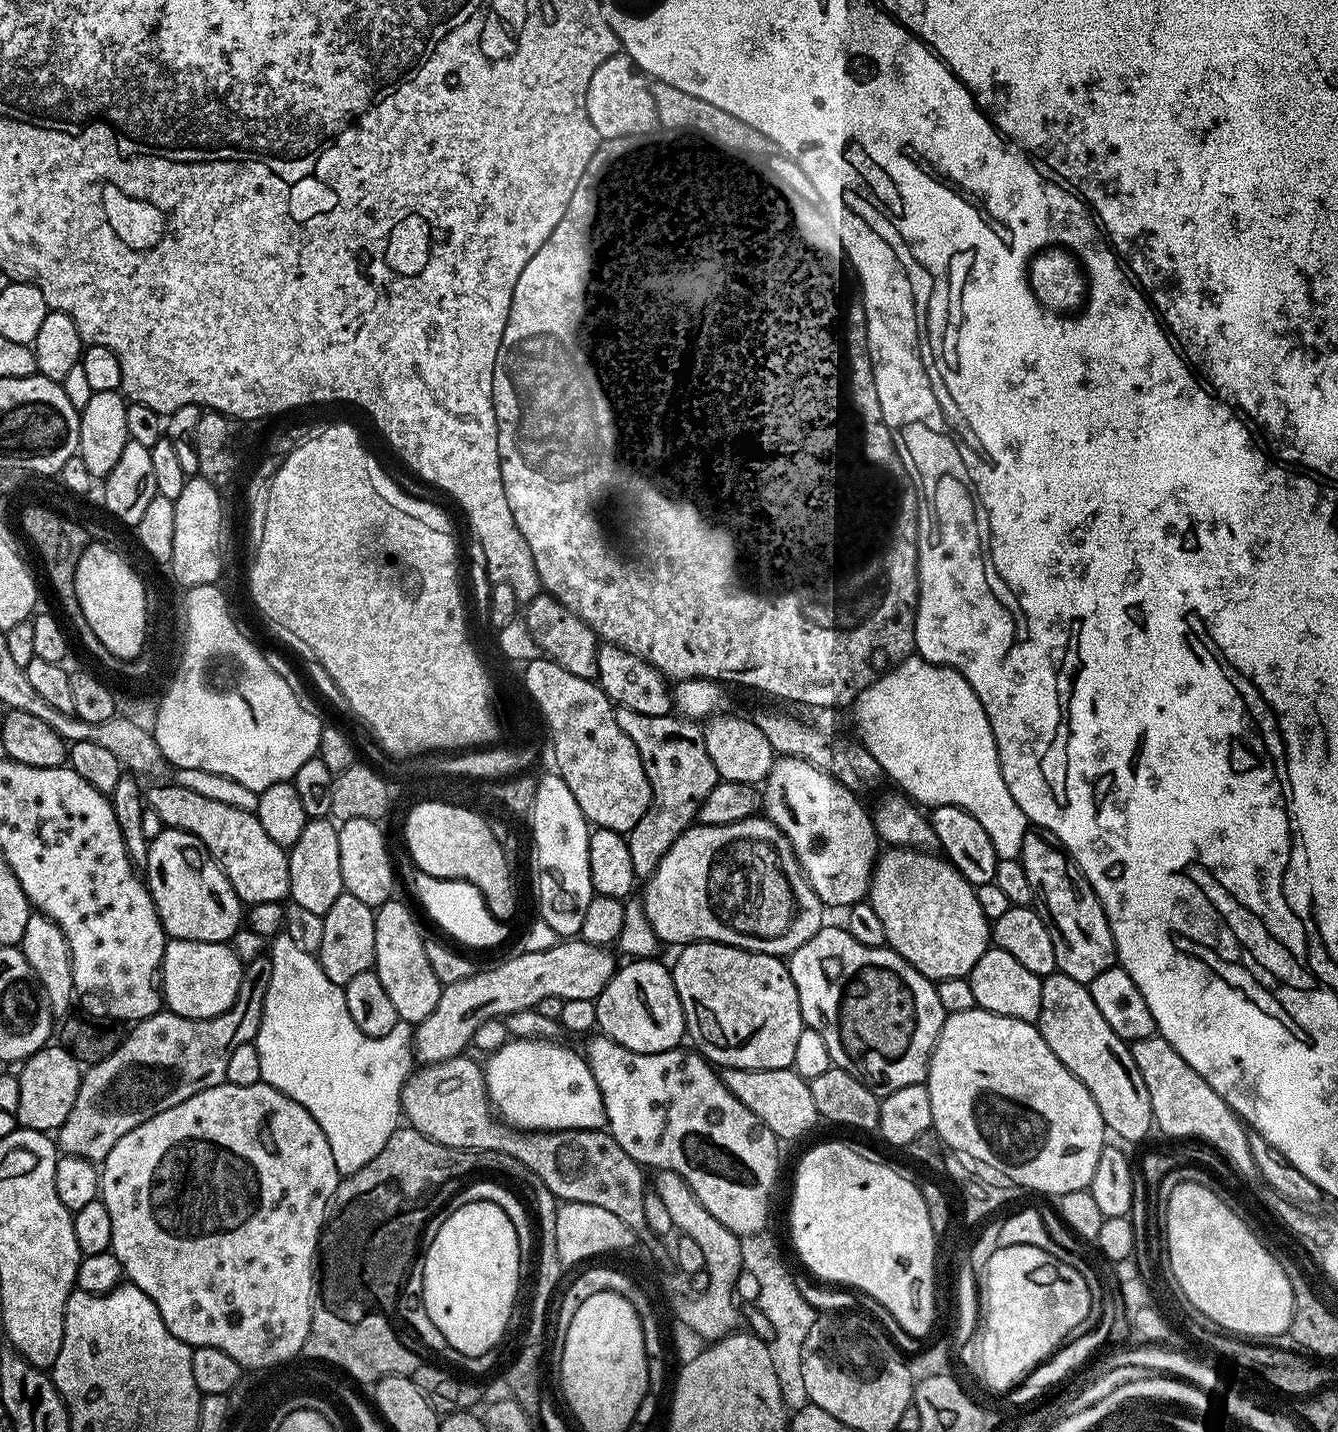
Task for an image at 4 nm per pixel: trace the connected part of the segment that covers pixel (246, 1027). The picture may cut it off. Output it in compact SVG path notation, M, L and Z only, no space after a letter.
M271 955L250 961L244 969L244 981L238 999L230 1010L205 1020L187 1020L178 1014L161 1010L131 1025L132 1033L120 1041L118 1050L102 1062L91 1065L81 1075L78 1098L70 1118L58 1130L61 1153L103 1162L114 1150L114 1142L134 1126L142 1126L152 1116L178 1102L186 1102L203 1088L213 1088L226 1081L230 1054L238 1046L255 1041L260 1028L266 990L270 986Z

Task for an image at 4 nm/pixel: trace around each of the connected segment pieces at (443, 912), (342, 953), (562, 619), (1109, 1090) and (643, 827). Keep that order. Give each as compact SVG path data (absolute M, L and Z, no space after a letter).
M421 871L415 875L414 886L423 908L454 939L470 948L494 948L507 938L509 925L492 914L481 892L472 883L438 879Z
M341 892L334 901L334 906L322 917L320 928L320 952L318 959L322 970L326 970L326 978L338 985L346 985L350 978L369 971L375 965L374 930L376 929L376 913L366 902L354 898L354 894Z
M541 594L535 596L523 609L522 619L524 624L534 634L534 642L543 655L549 660L556 661L570 674L578 674L578 678L595 681L599 674L598 668L598 637L594 629L585 620L581 620L572 609L567 608L562 601L553 596Z
M1059 970L1043 977L1038 1027L1046 1046L1054 1050L1062 1066L1078 1077L1090 1098L1094 1098L1105 1129L1124 1140L1146 1139L1148 1131L1154 1128L1146 1082L1142 1082L1142 1073L1134 1063L1129 1041L1118 1038L1118 1034L1110 1030L1110 1022L1098 1014L1098 1006L1094 1006L1088 986Z
M617 707L618 726L634 742L646 770L646 778L652 787L652 805L646 814L627 833L630 862L634 862L637 877L647 878L662 862L666 850L686 829L697 823L700 807L718 782L714 762L706 751L706 738L703 727L695 720L679 714L651 717L650 714L636 713L632 709Z

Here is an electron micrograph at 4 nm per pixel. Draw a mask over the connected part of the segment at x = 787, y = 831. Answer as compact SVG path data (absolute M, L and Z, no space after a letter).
M793 756L773 759L772 769L768 771L768 779L762 788L762 808L766 819L790 842L804 877L810 882L814 894L818 894L820 903L829 909L847 910L852 905L861 903L867 897L872 870L876 867L876 827L872 825L869 809L864 809L860 800L861 797L857 793L842 786L842 782L838 782L830 774Z

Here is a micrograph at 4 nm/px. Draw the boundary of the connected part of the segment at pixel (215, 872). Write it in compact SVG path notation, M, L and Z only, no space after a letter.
M164 828L148 841L146 883L165 933L173 940L223 944L242 927L242 905L226 874L194 834Z

